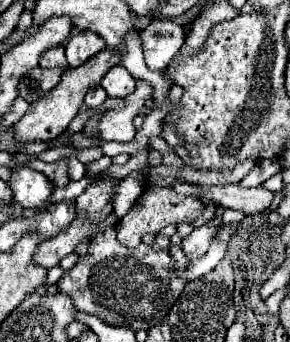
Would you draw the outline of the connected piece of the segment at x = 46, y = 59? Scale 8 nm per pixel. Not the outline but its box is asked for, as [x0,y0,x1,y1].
[39,47,67,67]

